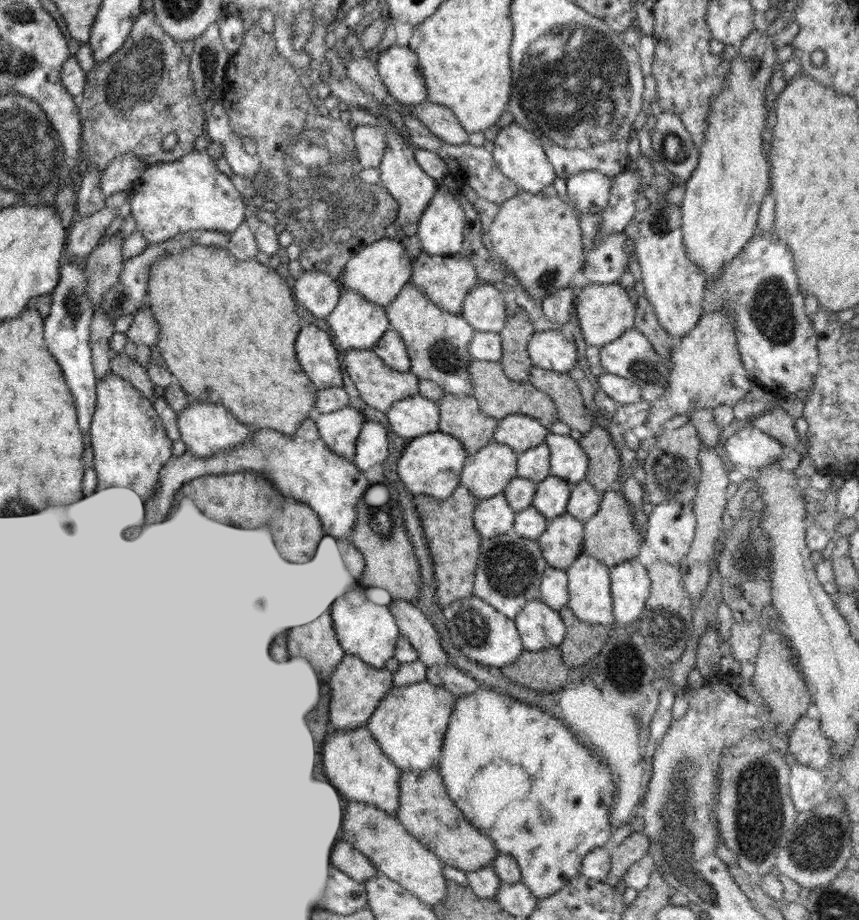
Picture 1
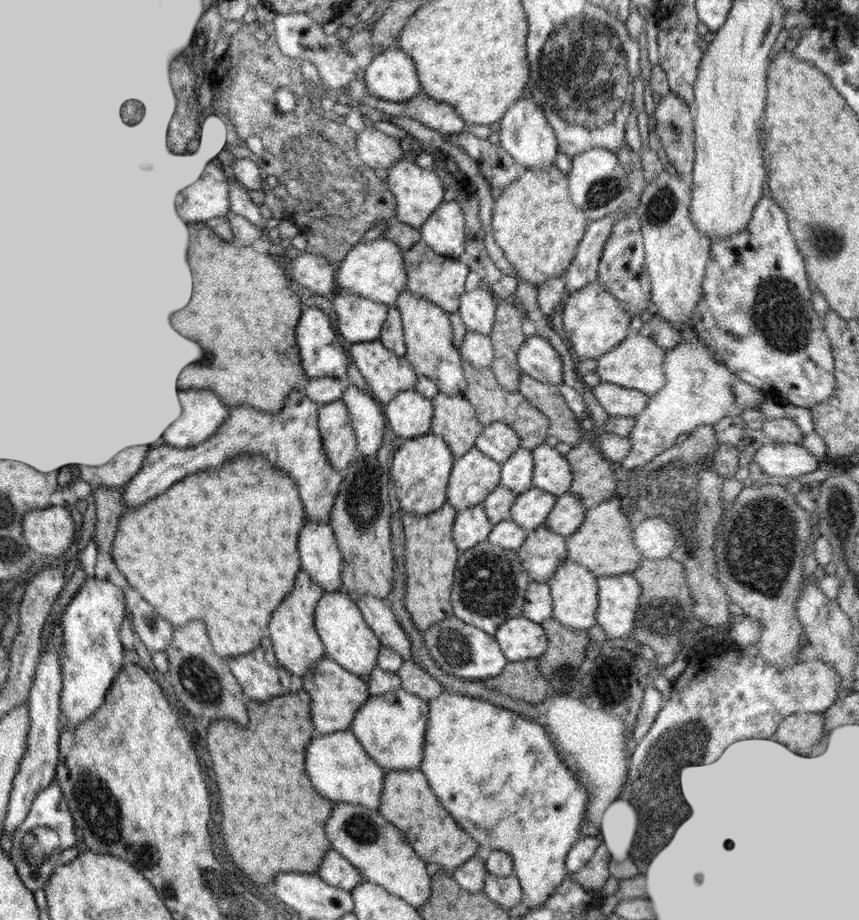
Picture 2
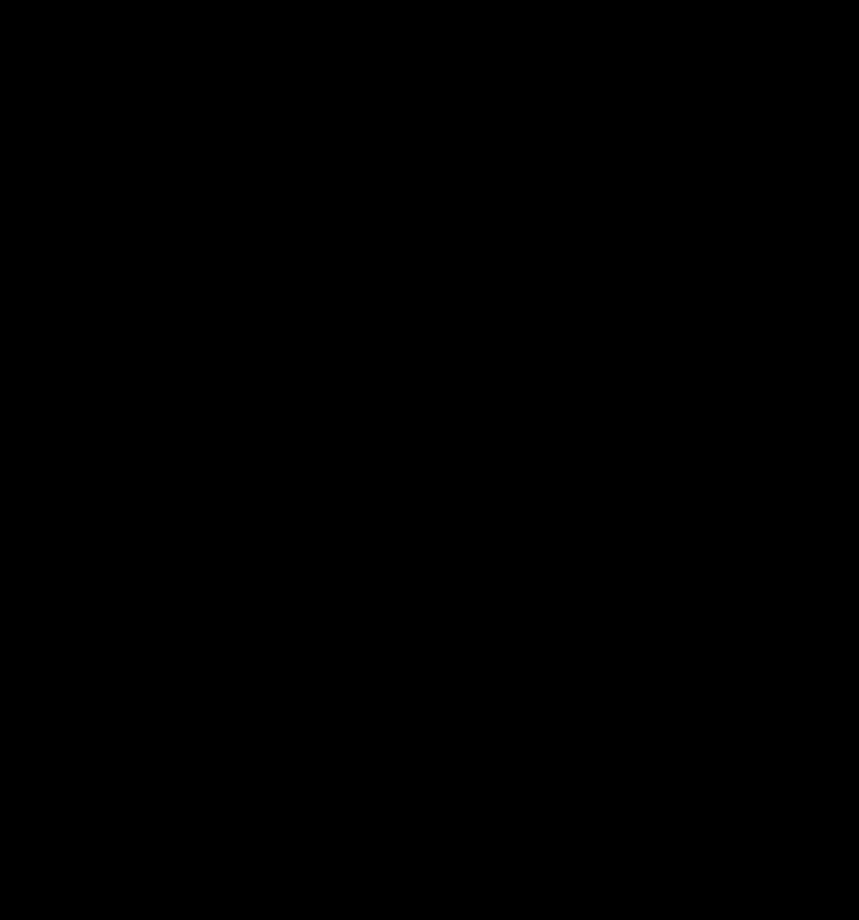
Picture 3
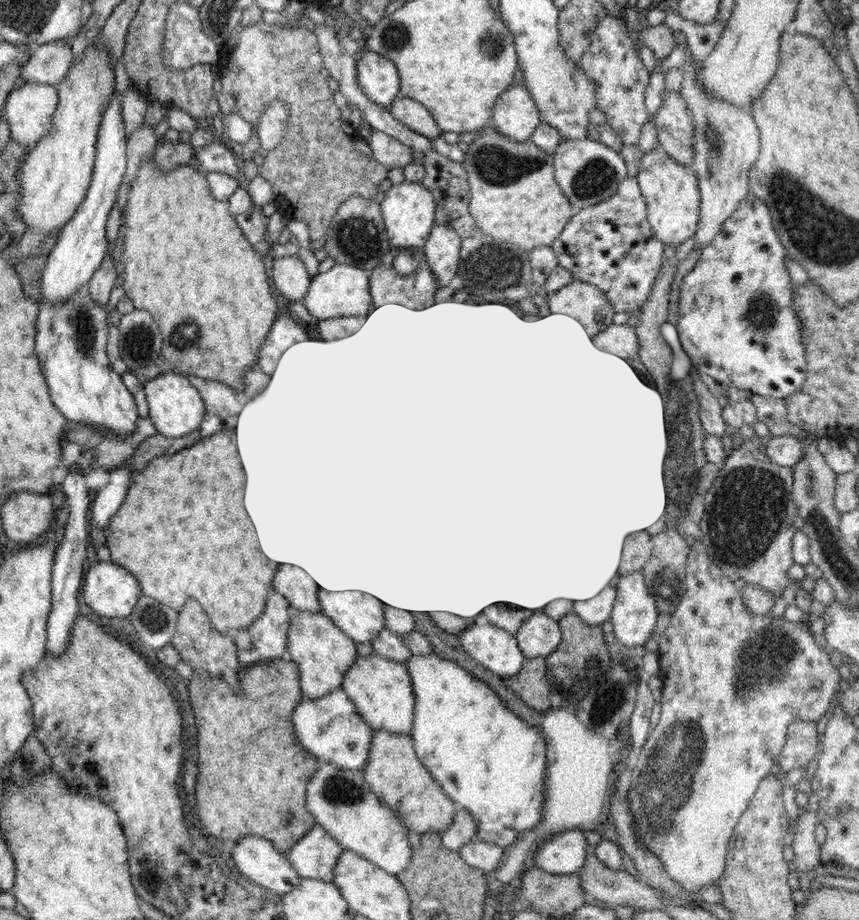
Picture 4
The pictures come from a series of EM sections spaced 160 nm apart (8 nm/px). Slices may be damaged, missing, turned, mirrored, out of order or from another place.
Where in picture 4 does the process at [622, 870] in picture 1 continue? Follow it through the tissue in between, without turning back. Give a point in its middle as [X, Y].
[552, 896]

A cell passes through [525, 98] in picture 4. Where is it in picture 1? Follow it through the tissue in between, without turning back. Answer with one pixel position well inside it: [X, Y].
[519, 155]

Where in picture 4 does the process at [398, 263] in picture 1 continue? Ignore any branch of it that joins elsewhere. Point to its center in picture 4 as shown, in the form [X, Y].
[344, 290]

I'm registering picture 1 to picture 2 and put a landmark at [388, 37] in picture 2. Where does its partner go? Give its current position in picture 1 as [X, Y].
[386, 32]

